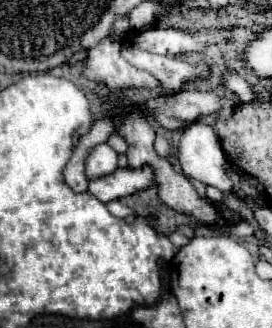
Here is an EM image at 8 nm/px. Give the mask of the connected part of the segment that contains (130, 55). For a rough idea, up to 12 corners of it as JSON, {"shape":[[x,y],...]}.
{"shape":[[130,44],[122,54],[136,68],[148,70],[166,94],[182,82],[206,74],[180,58],[150,54]]}

